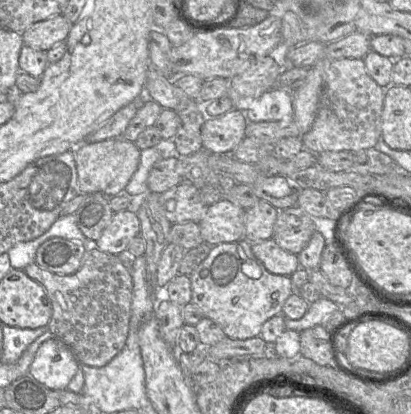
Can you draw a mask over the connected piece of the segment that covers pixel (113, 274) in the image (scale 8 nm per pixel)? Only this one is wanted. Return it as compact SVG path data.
M95 246L87 249L80 269L72 275L60 275L47 271L36 264L24 269L29 278L38 282L48 294L52 303L52 317L48 330L73 352L80 365L103 367L124 348L131 317L132 276L118 256L100 251Z

